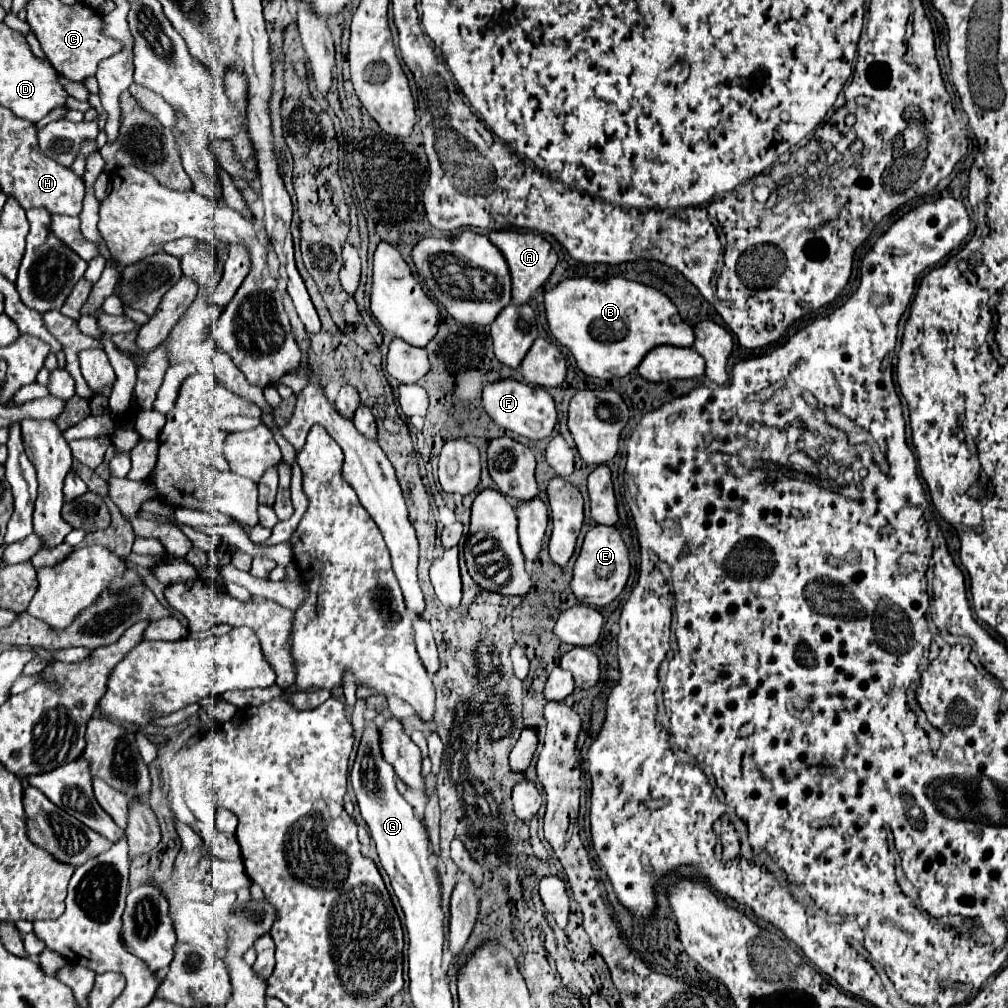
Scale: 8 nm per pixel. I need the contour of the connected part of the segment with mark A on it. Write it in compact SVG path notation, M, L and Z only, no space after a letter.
M491 231L489 241L503 253L509 263L511 279L513 279L513 303L523 305L531 299L531 295L547 281L553 267L557 265L557 253L549 241L545 241L537 233L519 233L519 231Z

